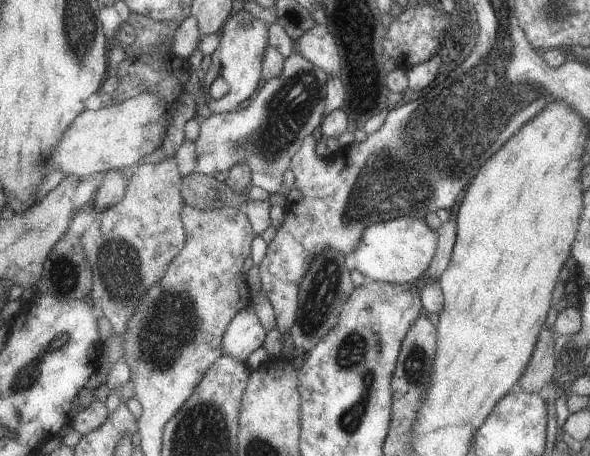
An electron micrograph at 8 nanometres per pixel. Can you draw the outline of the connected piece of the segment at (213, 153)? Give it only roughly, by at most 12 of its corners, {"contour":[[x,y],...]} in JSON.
{"contour":[[298,52],[256,97],[198,123],[195,171],[246,163],[283,191],[327,76]]}

